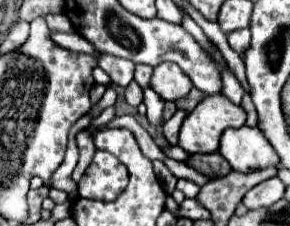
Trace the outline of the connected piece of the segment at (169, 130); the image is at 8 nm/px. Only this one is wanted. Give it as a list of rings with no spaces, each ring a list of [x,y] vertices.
[[[177,111],[169,121],[163,123],[163,135],[169,145],[177,145],[177,137],[179,137],[179,129],[181,129],[181,123],[185,119],[185,111]]]

